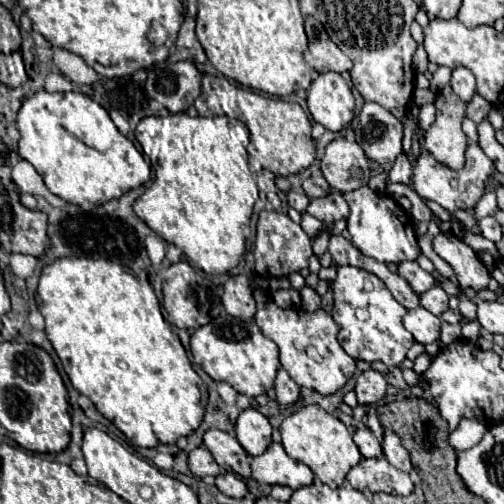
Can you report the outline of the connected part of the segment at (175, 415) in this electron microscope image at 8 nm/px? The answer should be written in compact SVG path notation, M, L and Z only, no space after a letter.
M58 258L56 262L48 264L42 268L42 274L38 278L38 300L40 300L40 312L46 320L46 336L48 340L52 342L56 354L60 356L62 360L62 366L64 366L64 372L68 374L72 386L88 396L96 410L106 418L110 420L120 432L124 432L124 436L134 444L134 446L142 446L142 448L154 448L156 446L156 440L162 442L162 444L174 444L180 436L190 436L202 422L202 416L204 416L204 406L206 406L206 400L208 400L208 394L206 394L206 384L202 382L202 378L194 372L188 356L186 356L186 350L184 346L180 344L180 338L172 332L170 324L162 318L162 312L160 312L160 304L158 304L158 298L154 294L154 290L150 286L142 286L130 272L126 272L122 266L110 262L110 260L104 260L104 258L98 258L98 260L92 260L92 258Z

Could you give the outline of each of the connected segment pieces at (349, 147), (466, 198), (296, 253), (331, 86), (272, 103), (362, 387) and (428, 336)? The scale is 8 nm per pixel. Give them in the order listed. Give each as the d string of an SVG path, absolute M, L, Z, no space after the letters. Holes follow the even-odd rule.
M338 138L328 144L320 170L330 188L342 194L358 190L370 180L370 168L364 150L360 144L346 138Z
M468 144L468 148L466 148L466 164L460 170L452 170L452 168L440 164L438 160L434 160L430 156L430 152L426 152L422 148L420 156L418 156L416 164L414 164L414 172L412 172L414 190L422 200L432 200L432 202L440 204L442 208L446 208L448 212L472 210L476 206L476 202L484 194L484 184L486 184L488 174L490 174L492 168L494 168L492 160L482 152L482 148L478 144Z
M260 212L256 246L254 246L254 260L256 260L258 276L262 276L262 278L288 276L292 272L306 268L310 256L312 256L312 240L306 236L306 232L300 228L300 224L294 224L286 214L280 214L280 212ZM270 232L276 232L284 238L284 246L280 250L274 250L274 246L270 244L270 238L268 238Z
M322 72L308 88L308 110L314 122L338 132L354 118L354 96L342 74Z
M202 76L202 94L194 102L200 116L228 116L238 118L248 126L250 143L247 151L256 151L262 168L276 176L300 174L306 170L316 156L314 140L310 136L312 126L300 104L278 100L272 96L258 94L250 88L231 84L224 76Z
M366 370L356 380L358 404L376 404L386 394L386 380L378 370Z
M418 306L414 310L410 310L404 316L404 328L414 336L416 342L420 344L432 344L436 340L440 340L440 318L434 316L432 312L428 312L426 308Z

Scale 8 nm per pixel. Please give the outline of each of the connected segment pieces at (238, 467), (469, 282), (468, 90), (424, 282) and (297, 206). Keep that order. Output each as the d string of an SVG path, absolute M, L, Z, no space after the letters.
M206 430L204 434L204 446L214 456L216 464L222 470L234 472L242 478L250 478L250 456L244 452L244 448L238 444L234 436L222 430Z
M440 232L434 238L434 250L454 268L462 288L472 288L476 292L488 288L490 272L480 262L478 254L460 238L456 238L454 234Z
M460 66L460 68L452 70L450 86L460 96L462 102L468 102L474 96L474 92L476 92L476 78L472 76L472 72L468 68Z
M402 262L398 266L398 274L410 284L410 288L416 292L416 294L422 294L426 290L430 290L436 282L432 278L432 274L424 272L418 262Z
M294 190L288 192L288 198L286 198L286 200L288 200L288 206L294 208L294 210L298 210L300 214L306 212L306 206L308 206L308 202L310 202L304 192L294 192Z

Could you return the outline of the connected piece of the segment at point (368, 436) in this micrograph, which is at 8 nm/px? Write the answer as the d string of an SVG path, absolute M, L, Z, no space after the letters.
M368 428L356 430L354 432L354 442L356 442L356 446L358 446L358 450L360 450L360 454L364 458L380 458L380 456L384 456L382 448L380 448L380 440Z

